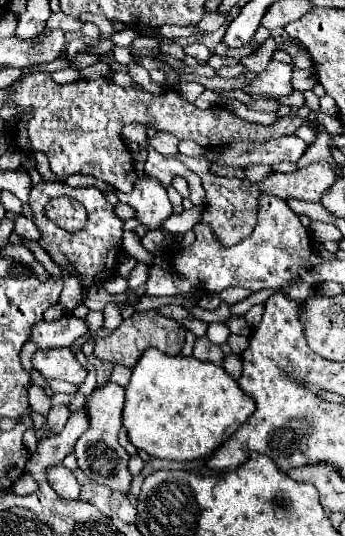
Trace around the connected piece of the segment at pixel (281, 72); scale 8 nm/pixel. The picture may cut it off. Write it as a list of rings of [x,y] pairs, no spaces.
[[[271,61],[265,71],[261,71],[257,77],[249,79],[245,85],[245,93],[251,97],[263,97],[263,99],[279,99],[293,93],[291,85],[293,67],[285,65],[281,61]]]

